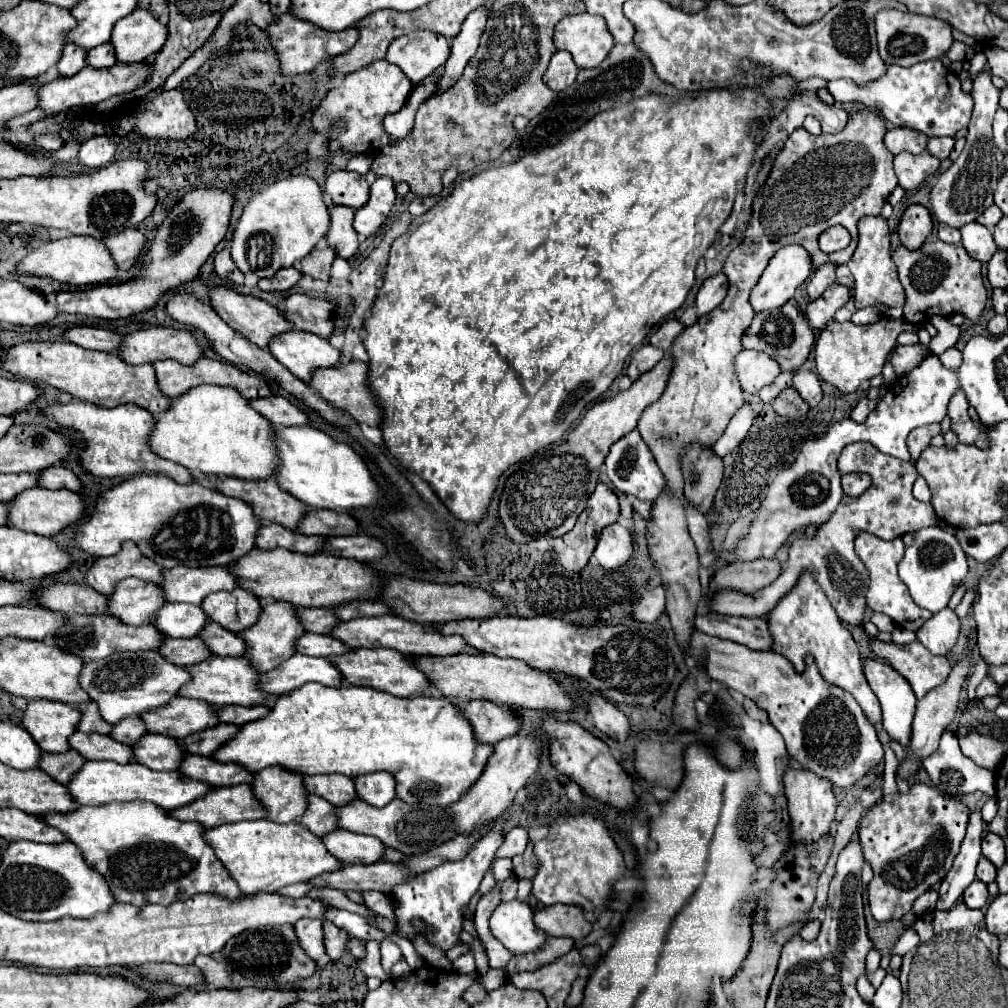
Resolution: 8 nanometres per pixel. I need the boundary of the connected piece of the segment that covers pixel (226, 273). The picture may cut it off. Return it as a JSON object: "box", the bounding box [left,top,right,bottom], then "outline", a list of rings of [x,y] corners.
{"box":[214,248,244,286],"outline":[[[224,248],[216,254],[214,258],[214,270],[222,280],[228,280],[232,284],[242,286],[244,284],[244,274],[238,270],[238,266],[230,258],[230,248]]]}

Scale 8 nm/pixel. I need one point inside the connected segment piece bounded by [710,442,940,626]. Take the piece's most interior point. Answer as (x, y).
(887, 509)

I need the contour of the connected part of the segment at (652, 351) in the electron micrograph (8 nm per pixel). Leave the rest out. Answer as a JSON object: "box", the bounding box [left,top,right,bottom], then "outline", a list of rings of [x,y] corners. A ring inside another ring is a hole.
{"box":[626,344,664,380],"outline":[[[646,344],[646,346],[642,346],[640,350],[636,350],[636,352],[632,354],[632,360],[630,360],[630,364],[628,364],[626,374],[630,376],[630,380],[636,380],[636,378],[642,376],[644,372],[652,370],[652,368],[662,360],[662,356],[664,356],[664,352],[662,352],[660,348],[654,348],[654,346]]]}

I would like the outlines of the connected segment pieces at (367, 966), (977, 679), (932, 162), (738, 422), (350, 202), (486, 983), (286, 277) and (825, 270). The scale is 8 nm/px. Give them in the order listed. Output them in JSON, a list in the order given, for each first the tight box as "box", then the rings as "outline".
[{"box":[358,940,388,980],"outline":[[[370,940],[366,944],[366,956],[358,960],[358,968],[364,972],[364,976],[376,976],[380,980],[388,980],[388,974],[384,972],[380,964],[380,942]]]},{"box":[968,660,988,702],"outline":[[[980,660],[978,664],[974,664],[974,668],[972,668],[972,674],[970,674],[970,678],[968,678],[968,698],[970,698],[970,702],[974,702],[976,700],[976,686],[986,678],[986,670],[988,670],[988,666],[986,666],[986,662],[984,660]]]},{"box":[894,152,940,190],"outline":[[[910,152],[894,156],[894,172],[904,190],[914,190],[916,186],[920,186],[928,176],[938,170],[938,166],[940,160],[928,152],[922,152],[920,156],[914,156]]]},{"box":[714,404,754,458],"outline":[[[744,404],[736,414],[734,418],[730,420],[724,436],[714,444],[714,454],[718,458],[724,458],[726,454],[730,454],[746,436],[746,432],[750,430],[752,426],[752,420],[754,420],[754,414],[752,414],[752,408],[750,404]]]},{"box":[324,170,370,210],"outline":[[[348,170],[332,172],[326,180],[324,190],[330,194],[336,206],[350,206],[354,210],[364,206],[370,194],[370,186],[366,178],[356,172],[348,172]]]},{"box":[479,968,506,992],"outline":[[[490,968],[486,974],[479,977],[479,981],[487,992],[491,992],[502,986],[506,978],[503,970]]]},{"box":[258,268,304,292],"outline":[[[296,268],[280,270],[276,276],[260,280],[260,282],[258,282],[258,288],[260,288],[260,290],[266,290],[266,292],[272,292],[272,290],[276,290],[276,292],[286,292],[286,290],[290,290],[302,276],[304,276],[304,274],[302,274],[300,270],[296,270]]]},{"box":[806,262,836,300],"outline":[[[828,262],[828,264],[822,264],[822,266],[810,276],[808,286],[806,286],[806,292],[808,292],[808,298],[810,298],[810,300],[820,298],[820,294],[822,294],[830,284],[834,284],[834,280],[836,280],[834,270],[836,270],[836,264],[830,264],[830,262]]]}]

